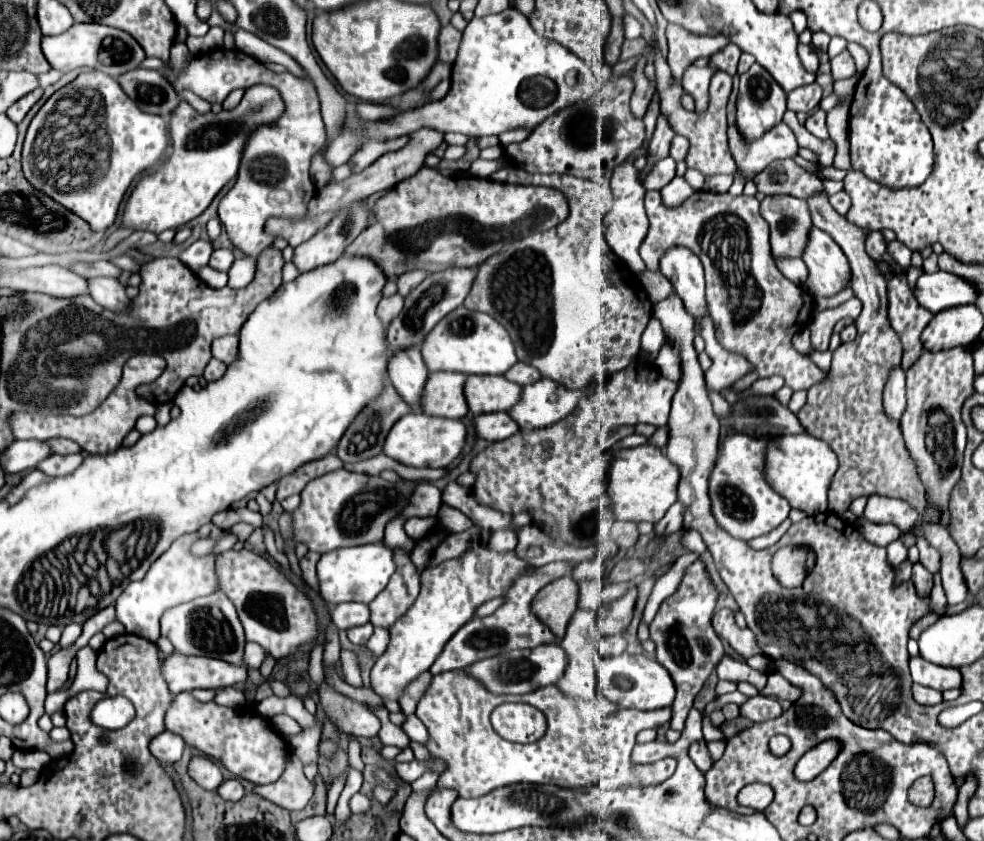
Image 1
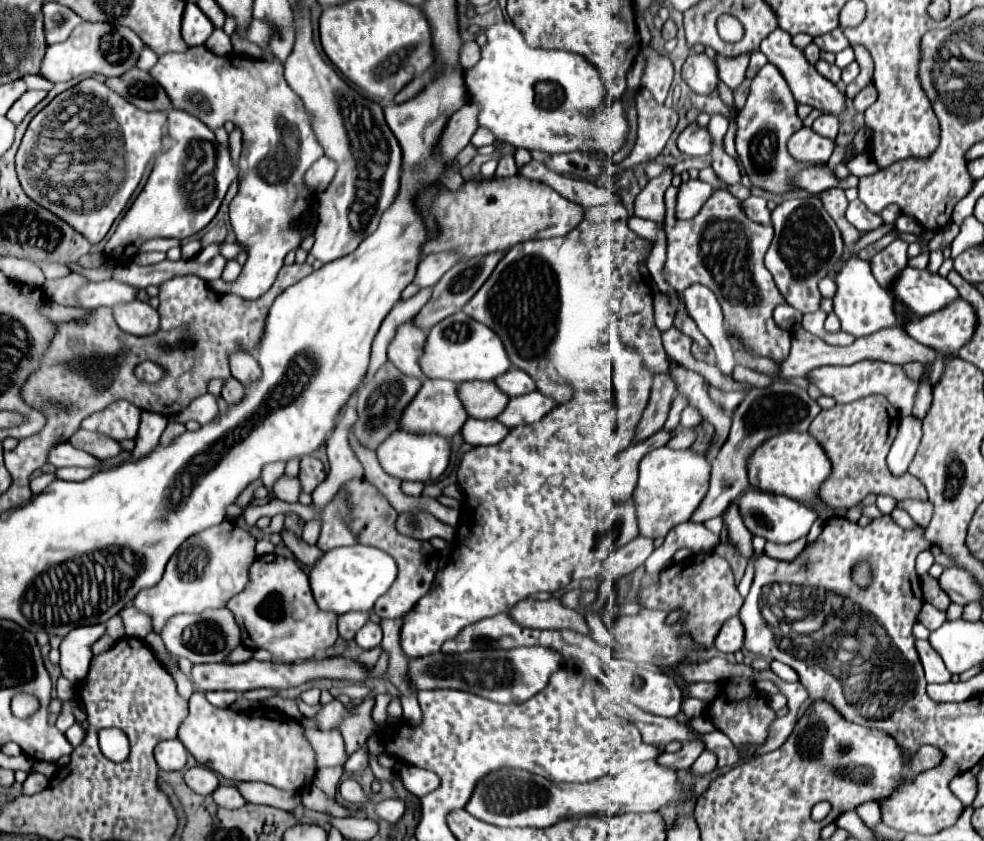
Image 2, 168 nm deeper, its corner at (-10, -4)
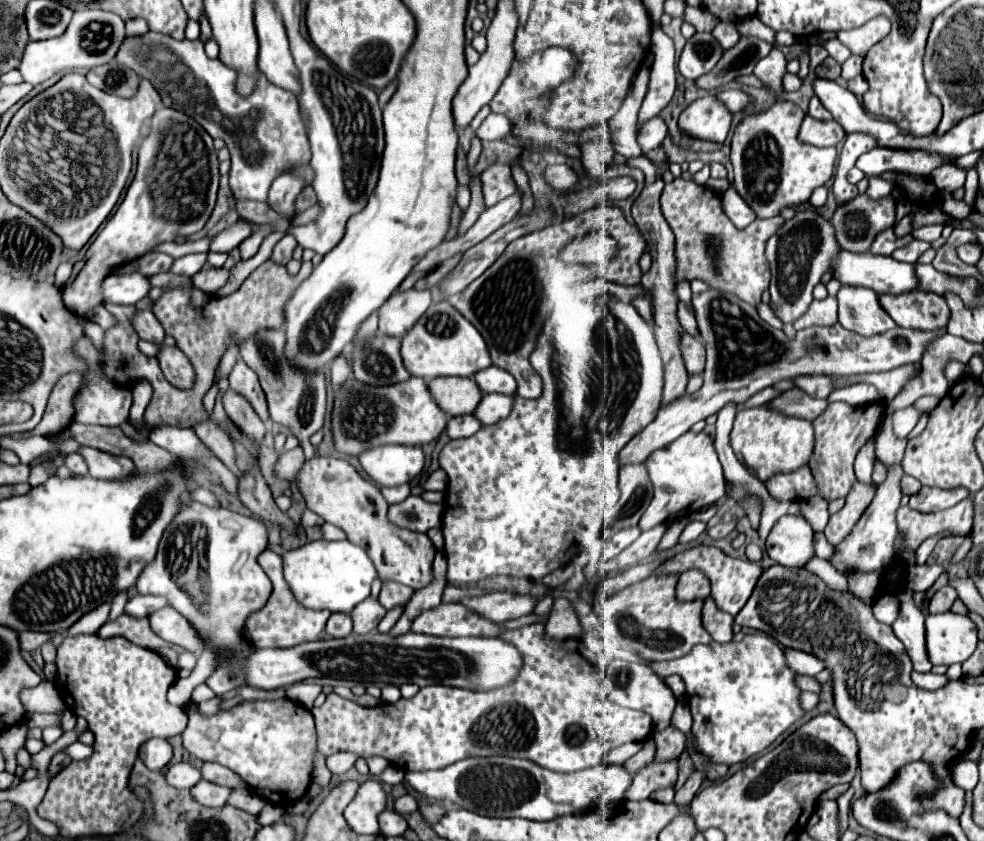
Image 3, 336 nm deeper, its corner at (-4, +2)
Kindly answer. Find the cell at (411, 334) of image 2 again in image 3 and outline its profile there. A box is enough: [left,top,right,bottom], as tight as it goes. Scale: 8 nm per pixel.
[380,288,430,338]

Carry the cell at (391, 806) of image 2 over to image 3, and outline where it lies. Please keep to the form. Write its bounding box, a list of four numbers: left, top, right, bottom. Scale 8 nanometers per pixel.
[394,794,416,814]

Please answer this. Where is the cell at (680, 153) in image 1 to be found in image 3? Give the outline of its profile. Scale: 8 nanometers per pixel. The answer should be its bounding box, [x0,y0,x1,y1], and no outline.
[678,96,732,144]

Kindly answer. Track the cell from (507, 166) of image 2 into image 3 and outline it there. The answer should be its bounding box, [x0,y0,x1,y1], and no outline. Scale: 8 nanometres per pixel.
[480,162,518,208]

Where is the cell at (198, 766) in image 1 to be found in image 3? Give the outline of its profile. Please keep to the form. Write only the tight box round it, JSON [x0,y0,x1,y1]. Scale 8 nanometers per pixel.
[166,762,202,788]

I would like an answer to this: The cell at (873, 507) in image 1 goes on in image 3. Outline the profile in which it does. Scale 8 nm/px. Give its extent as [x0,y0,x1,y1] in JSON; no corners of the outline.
[910,486,968,512]

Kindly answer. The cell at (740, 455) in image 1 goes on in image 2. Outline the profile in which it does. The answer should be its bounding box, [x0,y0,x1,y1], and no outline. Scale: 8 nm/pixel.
[740,492,816,544]

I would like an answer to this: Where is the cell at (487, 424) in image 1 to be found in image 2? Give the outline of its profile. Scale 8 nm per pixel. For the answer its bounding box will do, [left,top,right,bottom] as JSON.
[462,418,508,446]

